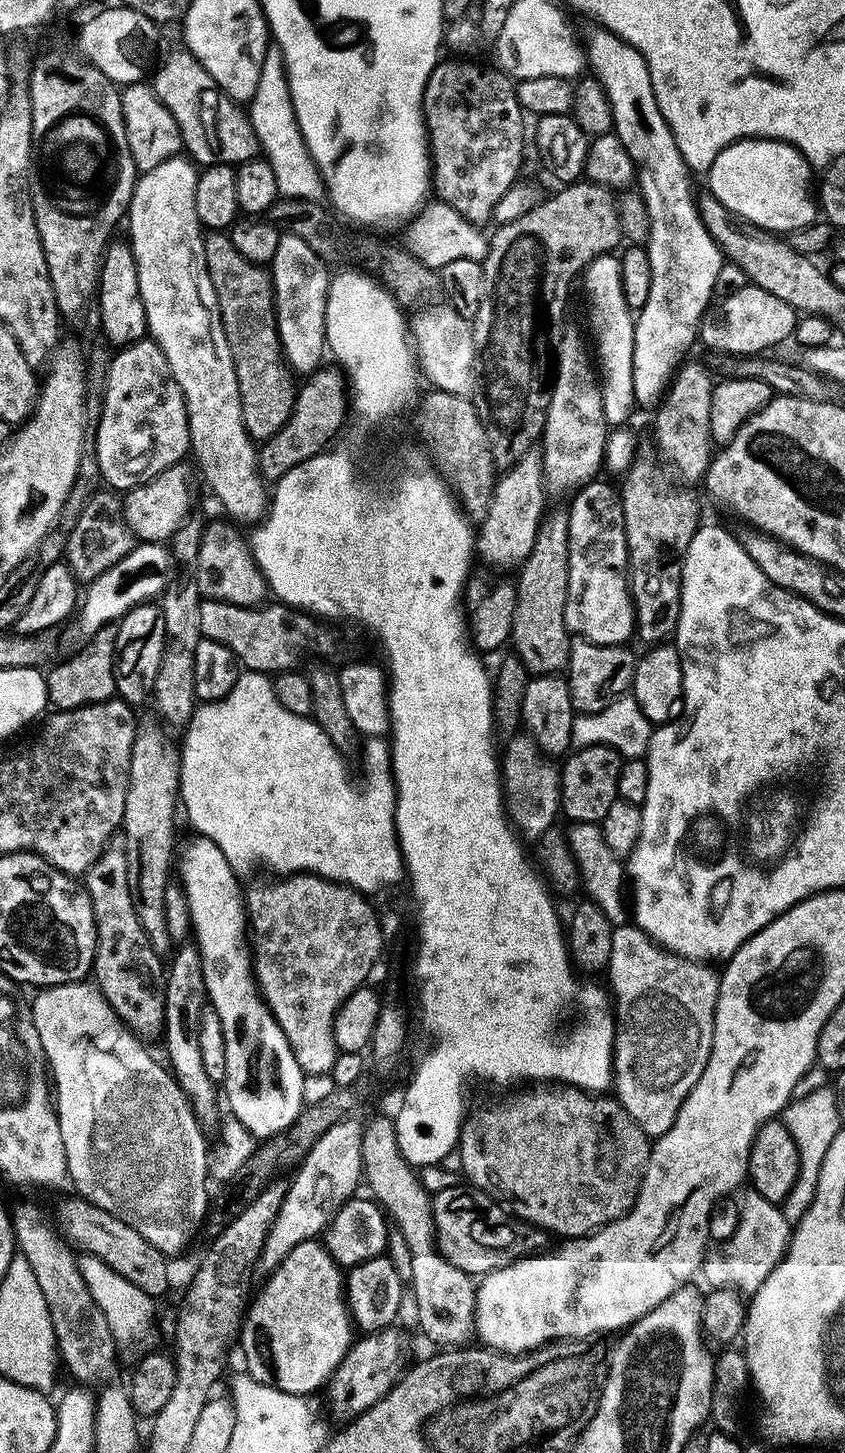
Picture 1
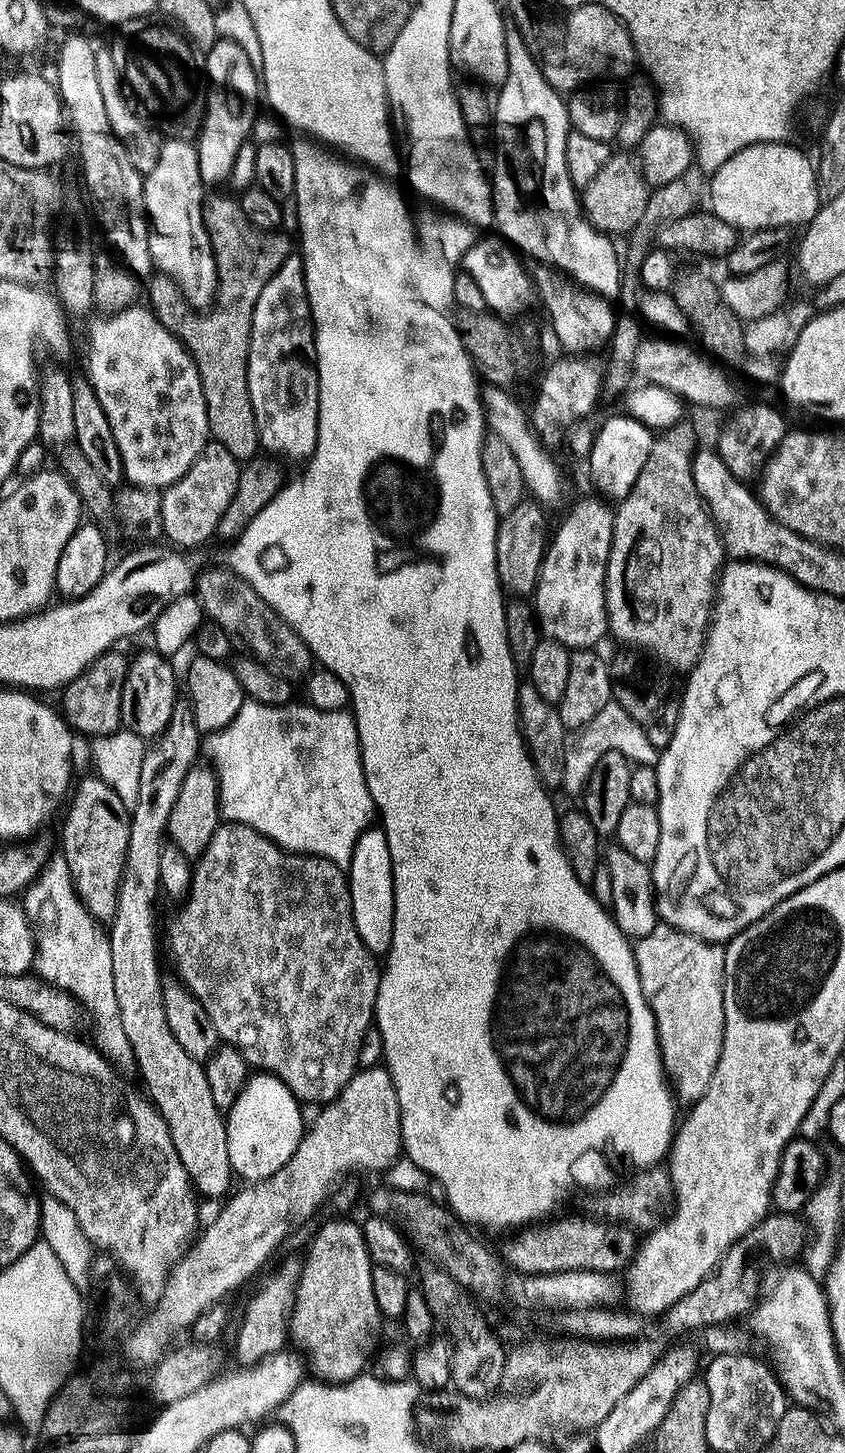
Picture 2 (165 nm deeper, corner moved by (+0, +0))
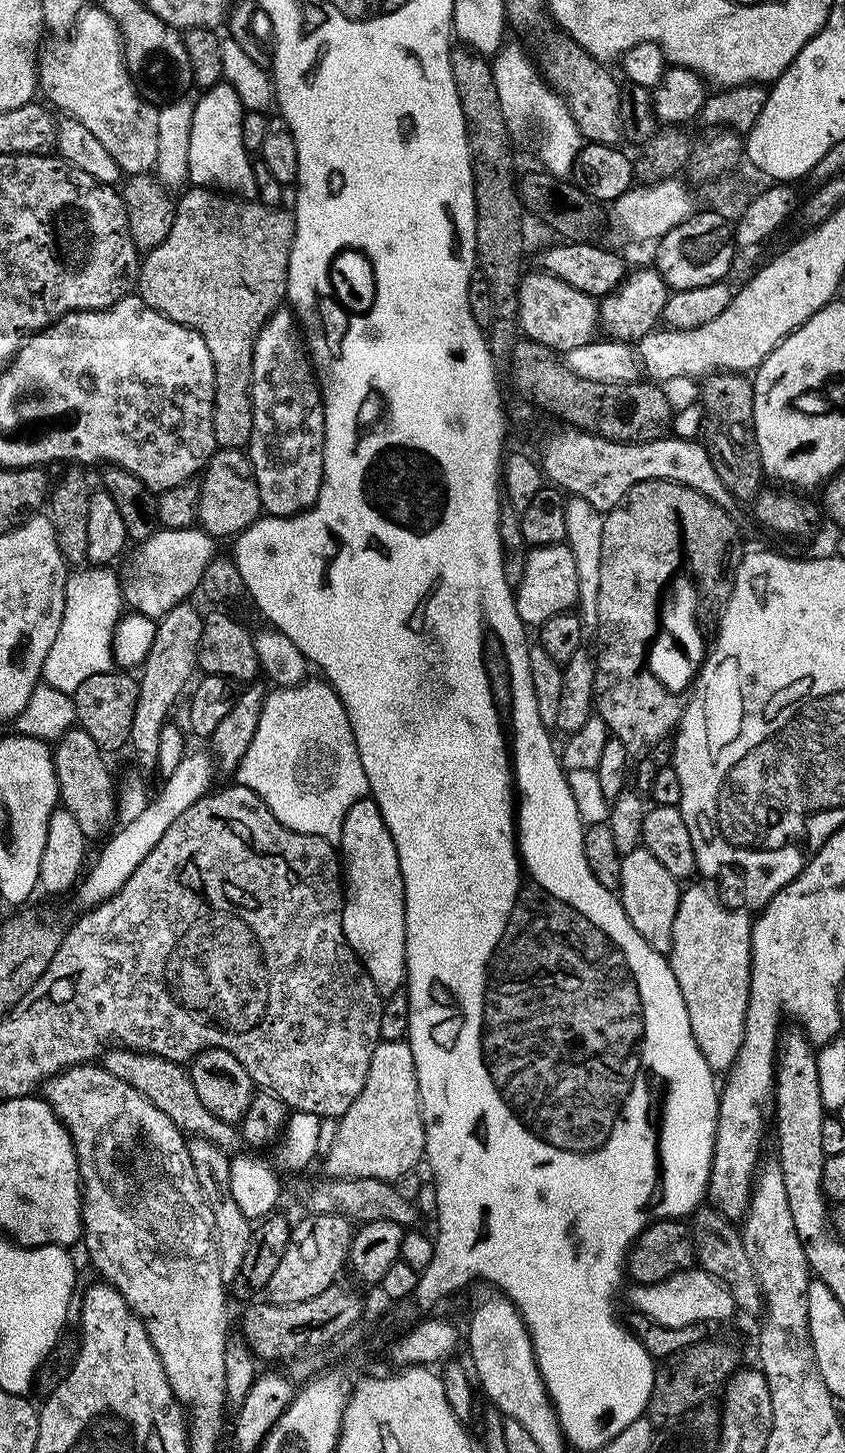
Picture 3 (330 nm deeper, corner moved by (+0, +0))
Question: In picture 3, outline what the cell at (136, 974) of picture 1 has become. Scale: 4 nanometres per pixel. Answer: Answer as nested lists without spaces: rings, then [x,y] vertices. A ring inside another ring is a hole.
[[[79,726],[71,727],[55,741],[52,761],[60,787],[59,803],[66,810],[70,810],[70,814],[74,814],[74,822],[78,822],[78,830],[82,830],[85,838],[102,835],[111,826],[112,819],[116,820],[118,816],[118,788],[112,785],[112,772],[104,760],[107,760],[105,753],[100,751],[94,738],[90,738],[90,734],[86,734],[86,730]]]

